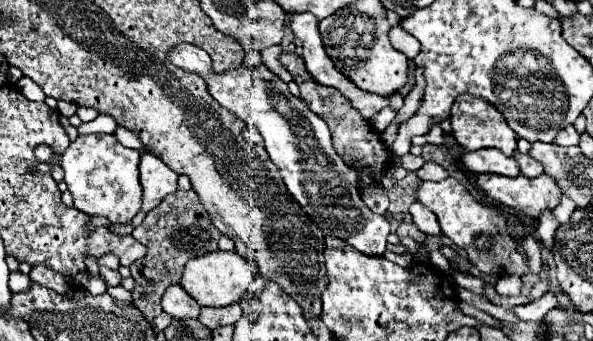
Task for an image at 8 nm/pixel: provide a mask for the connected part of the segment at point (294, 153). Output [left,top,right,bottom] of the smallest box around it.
[169,43,389,255]

